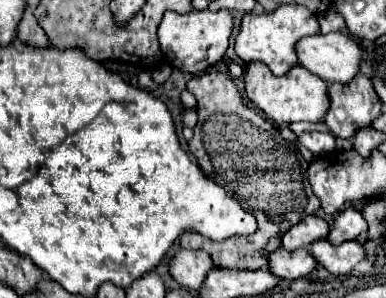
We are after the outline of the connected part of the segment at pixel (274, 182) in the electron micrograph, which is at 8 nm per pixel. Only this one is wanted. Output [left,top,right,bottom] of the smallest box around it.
[180,73,320,269]

